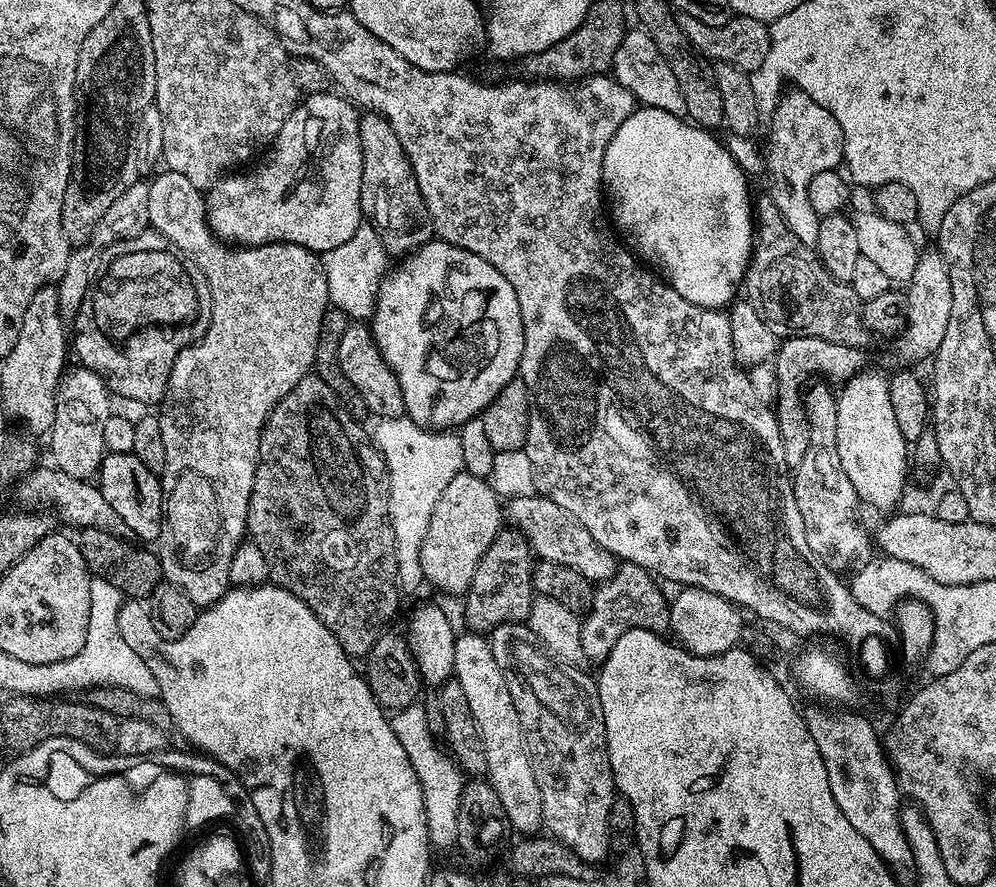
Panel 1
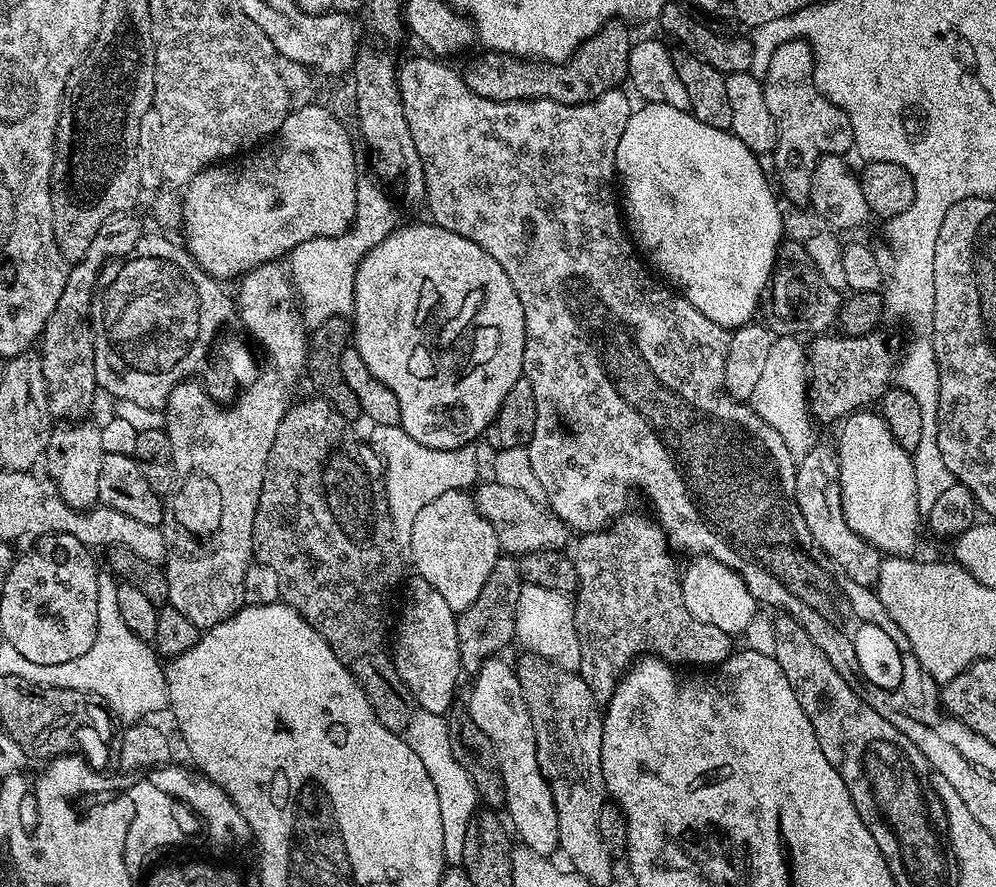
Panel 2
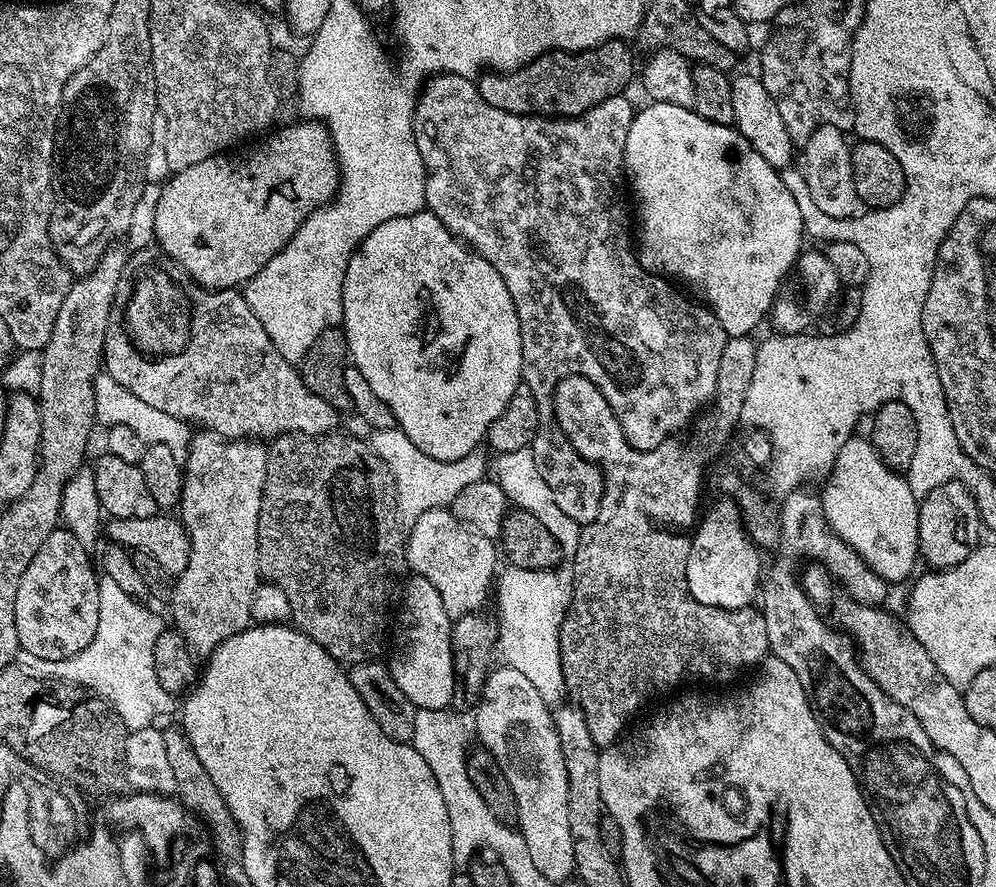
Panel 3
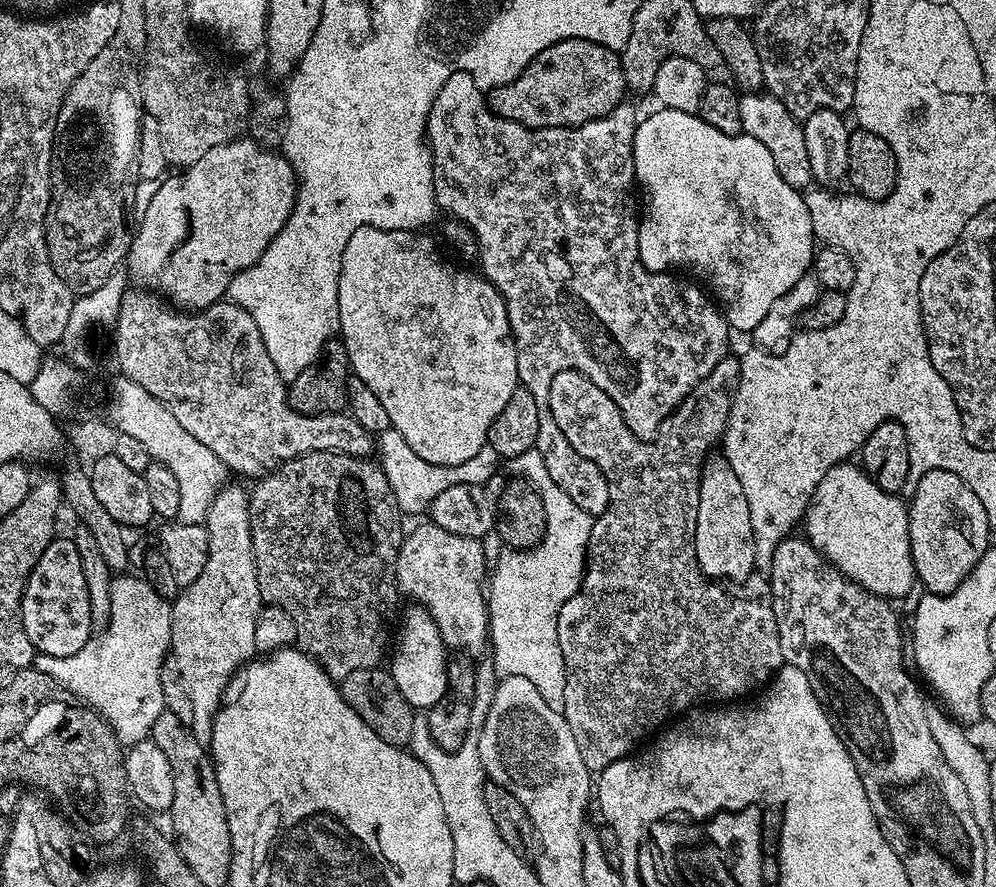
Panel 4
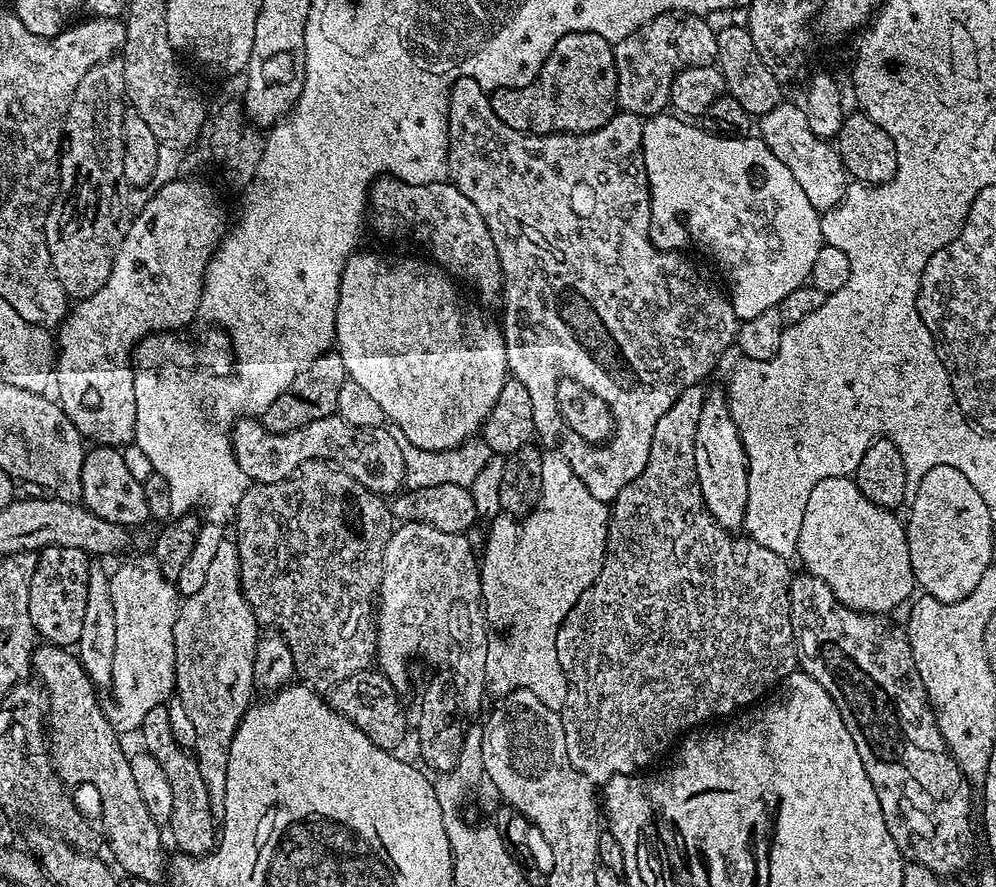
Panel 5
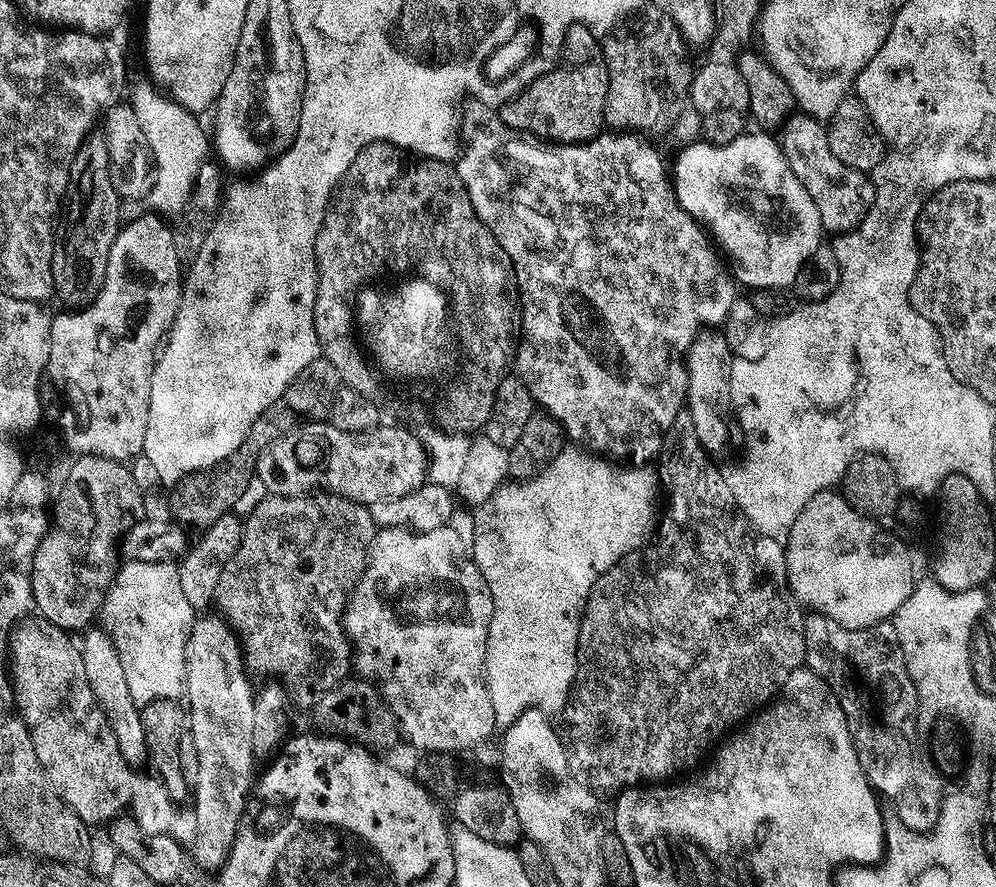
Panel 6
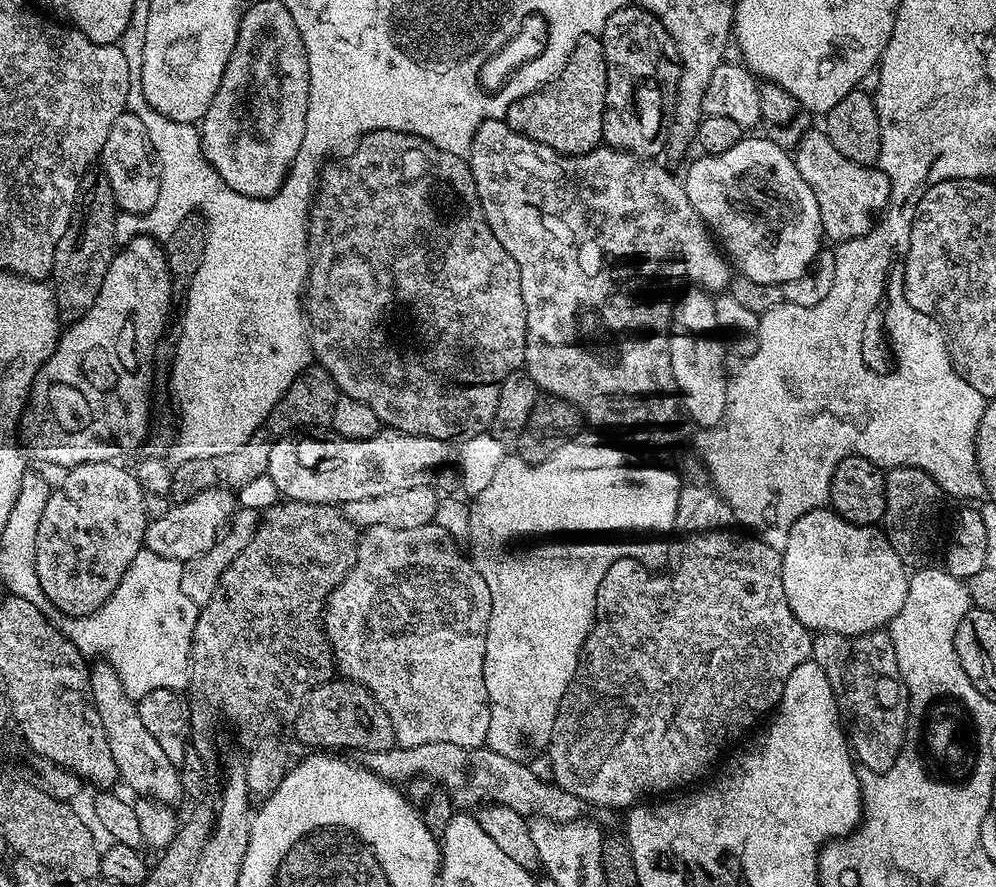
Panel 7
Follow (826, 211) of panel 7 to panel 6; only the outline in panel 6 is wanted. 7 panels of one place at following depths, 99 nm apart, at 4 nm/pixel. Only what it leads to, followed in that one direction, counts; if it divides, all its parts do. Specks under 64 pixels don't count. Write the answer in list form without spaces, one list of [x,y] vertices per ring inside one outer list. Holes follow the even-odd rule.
[[[793,115],[784,125],[782,135],[784,157],[790,162],[790,170],[798,174],[802,186],[806,186],[810,198],[814,198],[814,206],[818,206],[824,232],[839,234],[855,228],[871,203],[874,194],[871,181],[863,173],[848,168],[838,158],[834,158],[827,127],[812,116]]]

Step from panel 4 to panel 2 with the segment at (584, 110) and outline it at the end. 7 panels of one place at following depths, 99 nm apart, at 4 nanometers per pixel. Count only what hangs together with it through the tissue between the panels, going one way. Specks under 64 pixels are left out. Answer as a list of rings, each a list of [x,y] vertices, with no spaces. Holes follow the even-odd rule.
[[[617,18],[606,22],[574,55],[559,62],[554,60],[537,60],[523,56],[511,56],[505,52],[480,50],[477,56],[469,55],[462,67],[462,75],[466,86],[478,94],[478,98],[490,98],[494,102],[514,102],[515,100],[553,100],[563,104],[585,104],[597,100],[602,94],[615,92],[621,87],[620,83],[628,80],[628,59],[634,43],[634,36],[628,33],[629,25]]]

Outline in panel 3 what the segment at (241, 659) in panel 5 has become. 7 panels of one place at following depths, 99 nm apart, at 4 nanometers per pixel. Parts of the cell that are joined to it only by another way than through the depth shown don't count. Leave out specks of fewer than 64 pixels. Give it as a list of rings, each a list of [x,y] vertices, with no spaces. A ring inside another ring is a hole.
[[[200,430],[197,433],[197,436],[195,433],[191,437],[188,446],[188,458],[182,464],[184,469],[184,489],[180,495],[180,503],[178,505],[178,519],[187,530],[188,537],[192,543],[190,546],[190,562],[186,562],[186,570],[175,577],[170,607],[172,607],[173,620],[171,620],[171,623],[176,631],[182,634],[182,638],[186,638],[186,642],[191,646],[193,653],[197,657],[207,658],[212,655],[212,651],[222,641],[234,634],[238,634],[242,630],[246,630],[253,623],[250,606],[254,602],[254,590],[262,582],[260,563],[258,562],[258,514],[262,506],[262,494],[264,493],[264,483],[268,473],[268,448],[263,443],[257,442],[252,438],[247,440],[226,440],[216,432]]]

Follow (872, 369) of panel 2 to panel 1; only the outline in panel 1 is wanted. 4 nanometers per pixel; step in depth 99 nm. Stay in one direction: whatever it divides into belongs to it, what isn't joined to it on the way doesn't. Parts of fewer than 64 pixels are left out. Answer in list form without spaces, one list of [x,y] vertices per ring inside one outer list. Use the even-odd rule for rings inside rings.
[[[932,246],[919,253],[914,274],[906,284],[907,317],[906,323],[892,341],[892,356],[900,366],[916,366],[919,360],[935,357],[942,346],[942,338],[946,338],[946,326],[950,326],[950,306],[952,291],[950,290],[950,270],[946,258],[939,247]],[[787,337],[777,347],[772,365],[776,374],[776,399],[779,399],[776,404],[774,402],[774,411],[779,422],[779,434],[783,440],[783,452],[786,454],[789,469],[794,470],[802,464],[810,444],[809,418],[803,402],[808,378],[818,374],[820,376],[817,377],[831,383],[843,383],[865,367],[863,354],[859,348],[834,344],[816,337]]]

